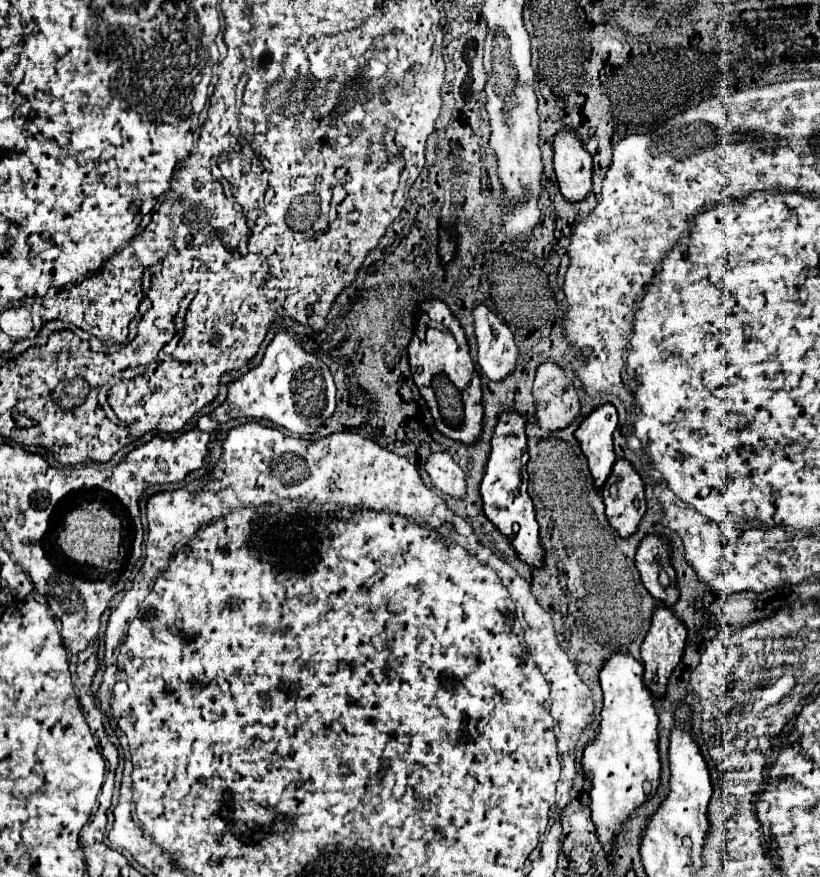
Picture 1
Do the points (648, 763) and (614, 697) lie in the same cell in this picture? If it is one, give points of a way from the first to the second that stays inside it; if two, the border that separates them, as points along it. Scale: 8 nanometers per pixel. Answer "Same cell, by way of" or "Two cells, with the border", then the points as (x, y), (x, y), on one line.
Same cell, by way of (634, 730)

